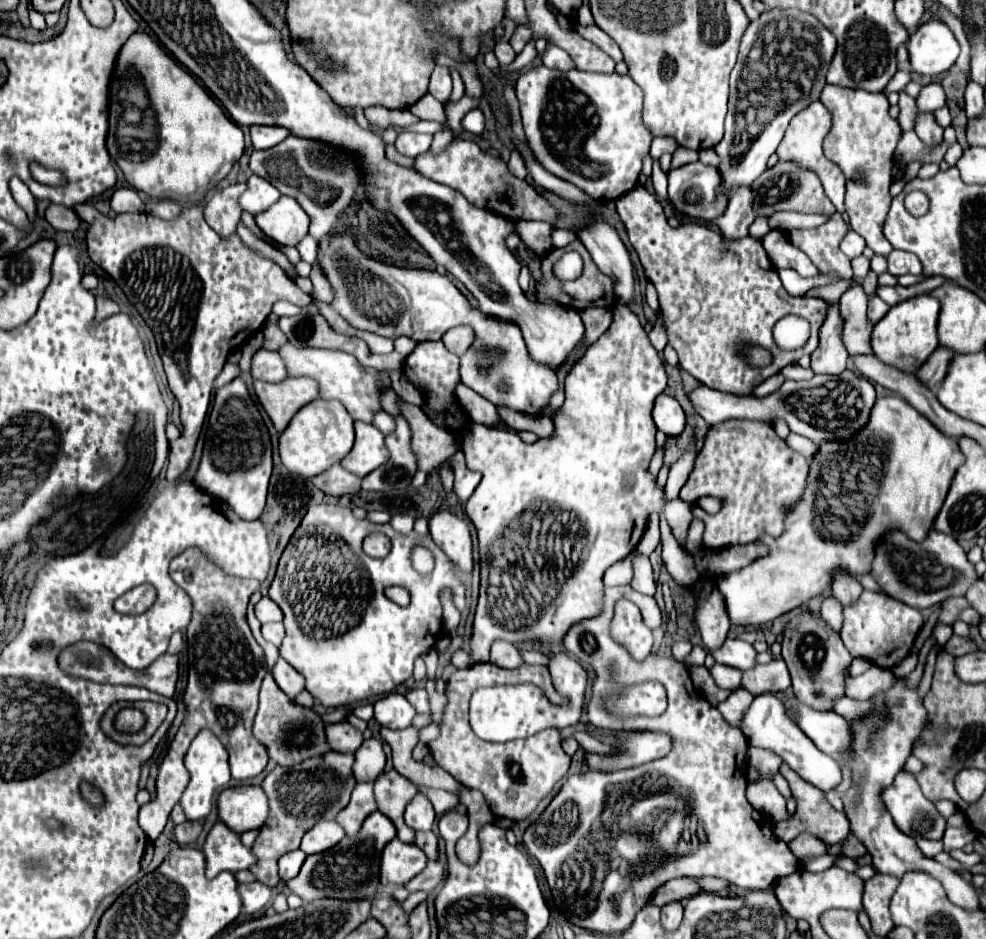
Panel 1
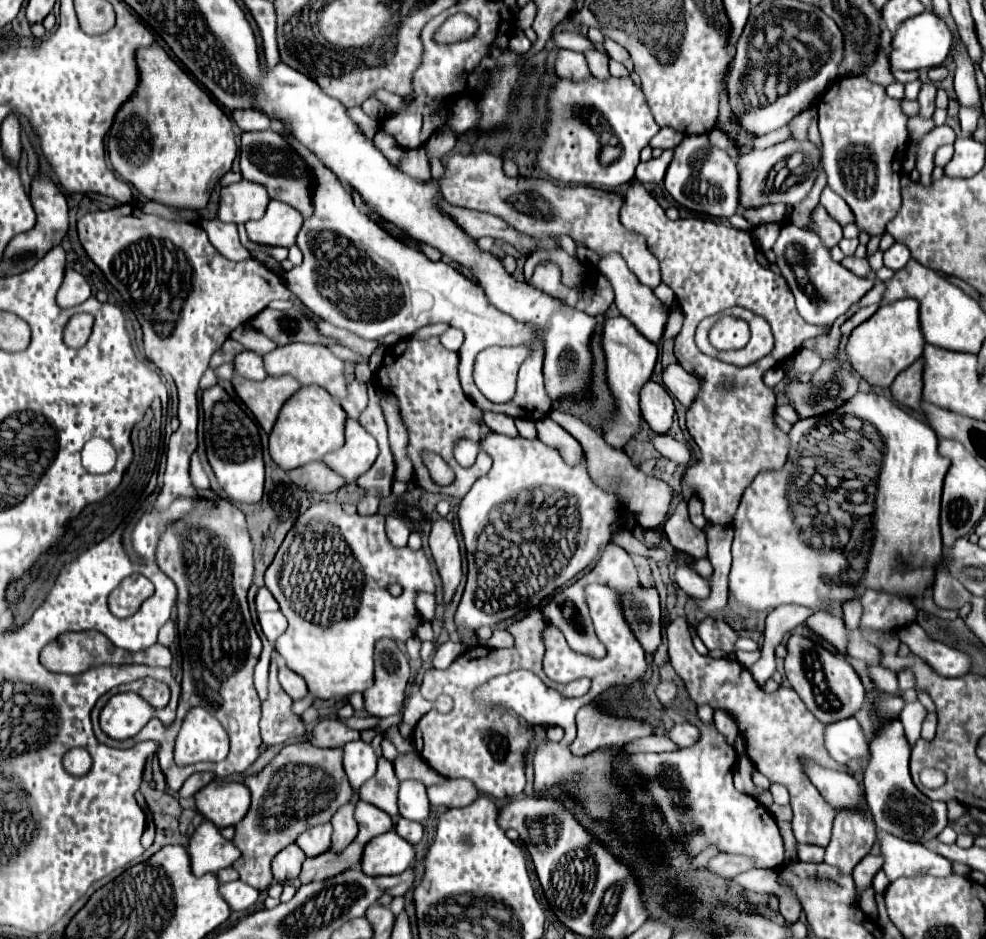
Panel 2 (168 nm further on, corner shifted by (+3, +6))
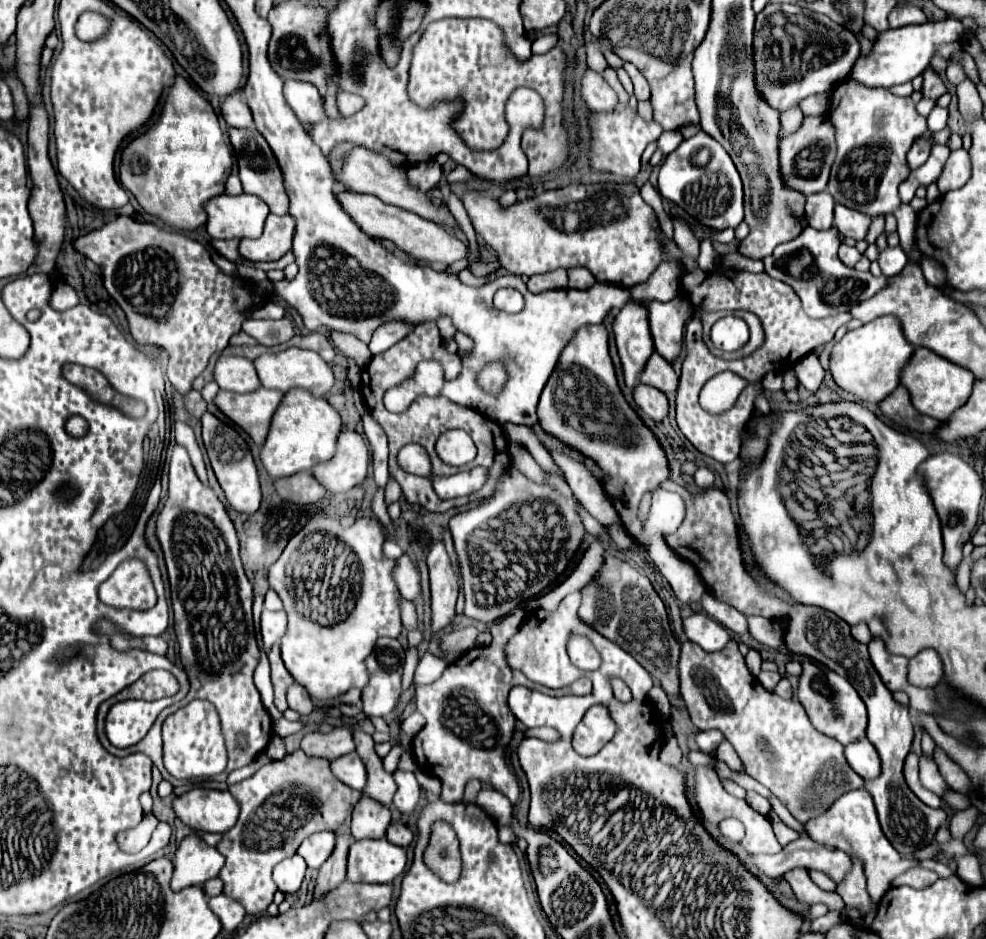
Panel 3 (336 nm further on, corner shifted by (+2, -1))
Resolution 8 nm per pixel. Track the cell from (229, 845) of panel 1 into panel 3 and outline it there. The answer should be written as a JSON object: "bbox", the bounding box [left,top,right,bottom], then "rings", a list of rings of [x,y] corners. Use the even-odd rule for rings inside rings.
{"bbox":[172,834,224,890],"rings":[[[190,834],[182,840],[174,856],[174,876],[172,888],[182,890],[186,886],[204,884],[210,878],[216,878],[224,866],[224,856],[208,846],[198,834]]]}

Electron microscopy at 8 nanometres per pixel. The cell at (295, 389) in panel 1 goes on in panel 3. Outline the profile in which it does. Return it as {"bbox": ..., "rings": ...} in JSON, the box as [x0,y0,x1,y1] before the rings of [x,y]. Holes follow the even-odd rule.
{"bbox":[214,388,284,444],"rings":[[[258,388],[250,394],[220,390],[214,402],[228,418],[240,424],[256,444],[264,444],[270,430],[270,420],[282,398],[284,398],[282,390],[268,388]]]}

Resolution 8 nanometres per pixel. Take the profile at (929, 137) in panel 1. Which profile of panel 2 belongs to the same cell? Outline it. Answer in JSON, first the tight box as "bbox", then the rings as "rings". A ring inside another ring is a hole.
{"bbox":[919,81,937,117],"rings":[[[929,81],[929,83],[923,83],[921,85],[921,91],[919,91],[919,105],[921,105],[921,115],[923,117],[931,117],[933,111],[935,111],[935,93],[937,93],[937,87]]]}

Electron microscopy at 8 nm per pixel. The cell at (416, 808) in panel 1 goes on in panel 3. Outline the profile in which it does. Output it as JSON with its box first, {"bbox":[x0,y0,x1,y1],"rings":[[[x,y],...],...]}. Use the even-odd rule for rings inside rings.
{"bbox":[394,770,420,814],"rings":[[[396,770],[394,772],[394,780],[398,784],[398,792],[394,796],[394,806],[402,812],[402,814],[412,814],[418,800],[420,800],[420,784],[416,782],[416,776],[412,772],[404,772],[404,770]]]}

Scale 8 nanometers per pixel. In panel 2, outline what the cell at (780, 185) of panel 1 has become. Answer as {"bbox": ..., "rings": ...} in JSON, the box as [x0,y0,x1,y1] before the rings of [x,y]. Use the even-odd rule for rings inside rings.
{"bbox":[737,139,819,209],"rings":[[[787,139],[773,147],[767,147],[763,151],[751,151],[749,155],[737,157],[737,169],[741,175],[739,189],[741,189],[741,209],[749,207],[761,207],[767,203],[785,203],[785,205],[797,205],[801,203],[807,193],[811,191],[817,175],[819,175],[819,147],[813,145],[809,139],[797,141]],[[799,155],[799,157],[797,157]],[[797,159],[801,159],[797,163]],[[783,169],[783,173],[781,173]],[[781,175],[781,179],[779,179]]]}

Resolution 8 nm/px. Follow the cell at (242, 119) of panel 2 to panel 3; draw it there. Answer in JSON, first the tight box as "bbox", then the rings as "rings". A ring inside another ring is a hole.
{"bbox":[222,94,254,128],"rings":[[[234,94],[222,100],[222,116],[226,124],[232,128],[252,128],[254,126],[252,110],[242,100],[242,94]]]}

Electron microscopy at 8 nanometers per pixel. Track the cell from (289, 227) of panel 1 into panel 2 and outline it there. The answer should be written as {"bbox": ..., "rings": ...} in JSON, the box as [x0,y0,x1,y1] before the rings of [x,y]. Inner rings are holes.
{"bbox":[245,201,303,247],"rings":[[[271,201],[267,213],[259,221],[245,223],[247,237],[257,245],[267,247],[291,247],[303,225],[303,217],[297,209],[283,201]]]}

